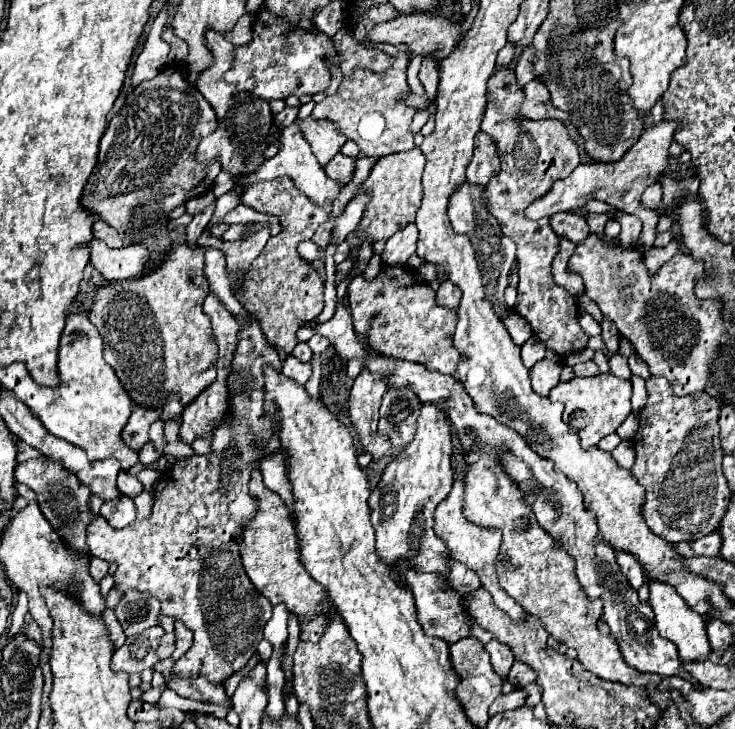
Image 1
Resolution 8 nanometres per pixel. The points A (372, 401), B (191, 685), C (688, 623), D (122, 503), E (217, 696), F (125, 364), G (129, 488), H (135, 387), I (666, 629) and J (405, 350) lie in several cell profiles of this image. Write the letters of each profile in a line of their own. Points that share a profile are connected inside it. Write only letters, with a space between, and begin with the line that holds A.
A
B E
C I
D
F H
G
J

